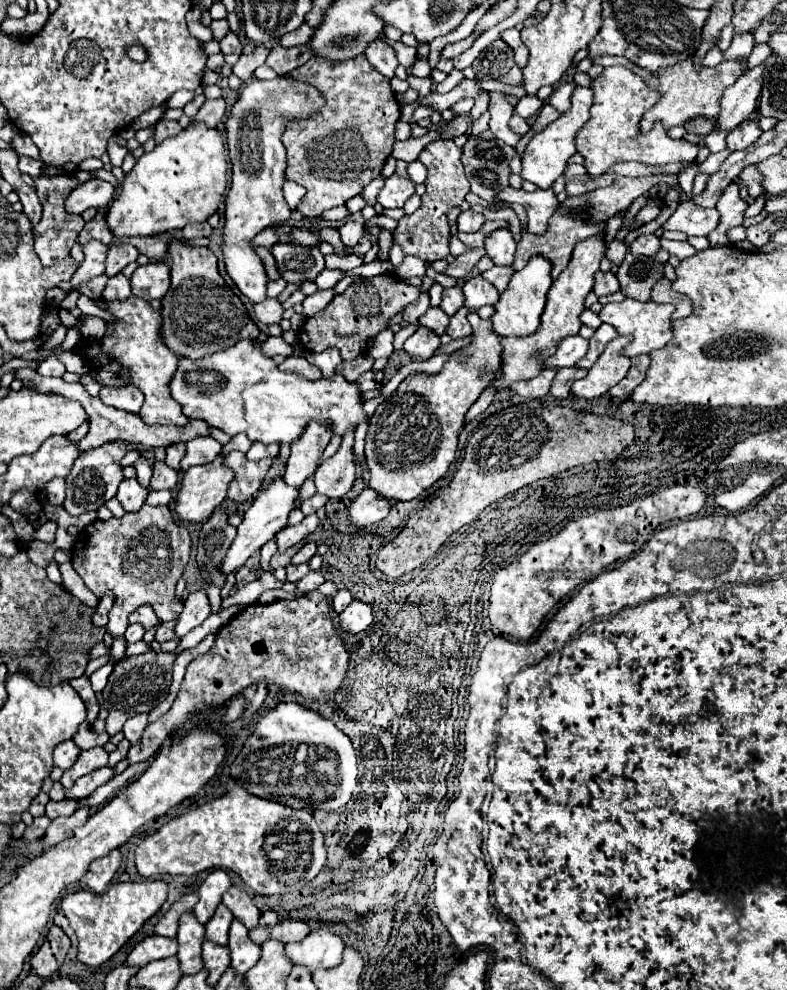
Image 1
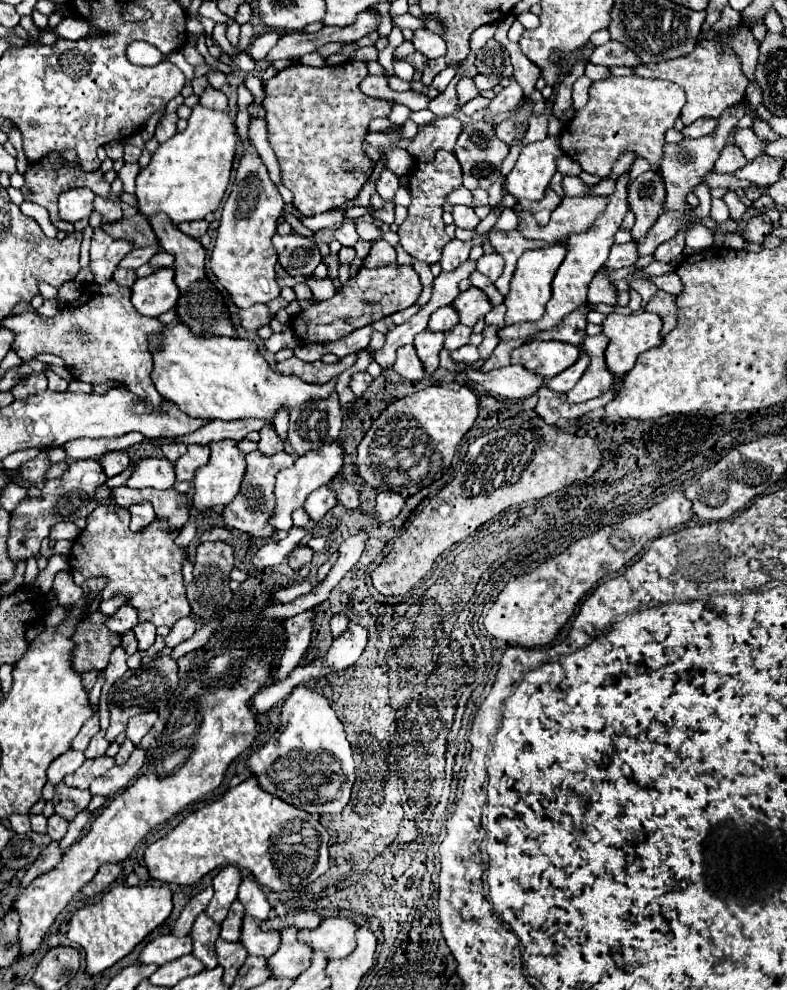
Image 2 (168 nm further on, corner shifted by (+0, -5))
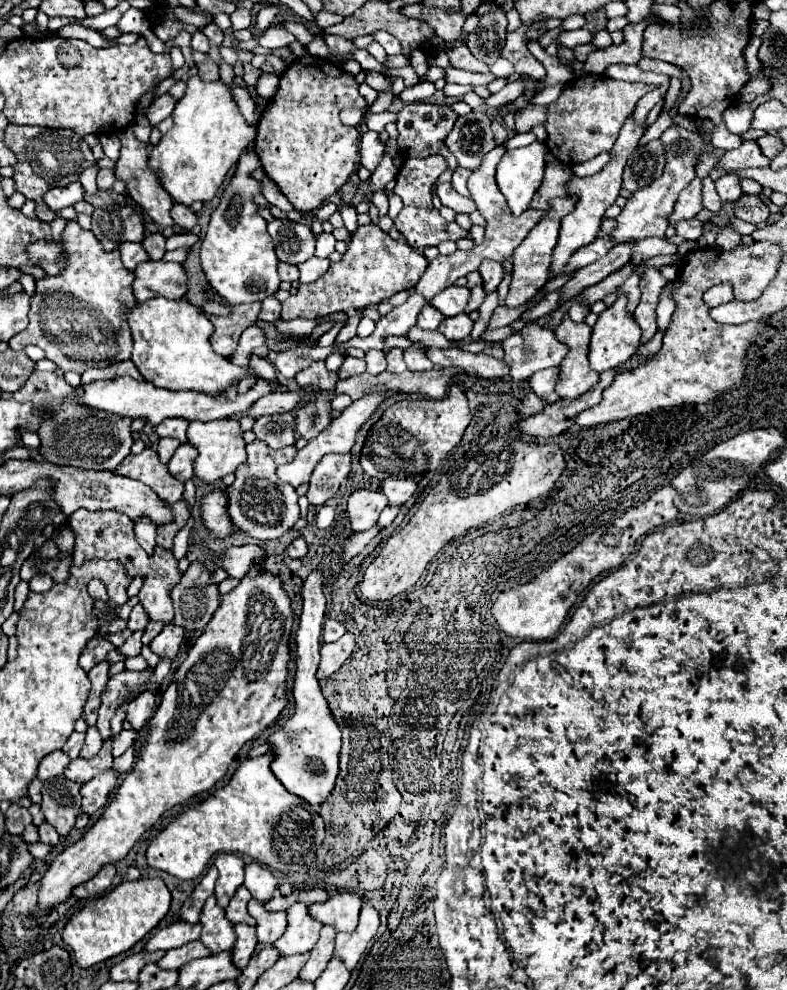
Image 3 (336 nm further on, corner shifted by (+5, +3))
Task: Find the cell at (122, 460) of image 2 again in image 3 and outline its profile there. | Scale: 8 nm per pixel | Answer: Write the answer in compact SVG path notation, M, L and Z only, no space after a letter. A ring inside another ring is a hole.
M39 372L27 380L27 384L13 394L15 400L37 400L35 408L47 416L39 424L39 456L51 464L75 466L83 470L115 470L129 454L133 436L131 436L131 418L119 414L107 414L103 410L81 406L79 398L83 396L83 386L69 386L63 376L51 372Z

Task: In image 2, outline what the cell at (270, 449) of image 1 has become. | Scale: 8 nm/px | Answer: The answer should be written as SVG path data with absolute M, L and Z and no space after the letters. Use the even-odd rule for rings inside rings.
M264 426L262 430L260 430L260 442L258 442L258 450L262 452L262 454L276 454L276 452L282 452L282 448L284 448L284 444L282 444L282 440L278 438L278 434L274 432L274 426Z

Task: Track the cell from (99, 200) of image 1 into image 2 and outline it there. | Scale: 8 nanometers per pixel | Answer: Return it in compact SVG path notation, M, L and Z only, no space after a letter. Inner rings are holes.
M76 188L60 194L58 198L58 208L60 208L60 218L64 222L76 222L82 218L88 218L92 214L92 202L96 194L88 188Z

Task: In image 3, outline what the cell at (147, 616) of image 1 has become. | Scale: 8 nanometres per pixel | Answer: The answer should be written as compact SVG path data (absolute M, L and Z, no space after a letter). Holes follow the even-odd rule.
M133 632L133 636L131 638L127 638L125 640L125 644L121 646L121 648L117 648L117 652L119 654L123 654L125 658L129 658L129 656L139 656L141 654L141 636L143 636L143 632Z

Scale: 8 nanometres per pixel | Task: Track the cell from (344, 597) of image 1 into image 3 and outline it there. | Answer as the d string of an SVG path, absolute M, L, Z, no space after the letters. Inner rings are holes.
M329 618L323 626L323 642L335 642L345 634L345 626L333 618Z

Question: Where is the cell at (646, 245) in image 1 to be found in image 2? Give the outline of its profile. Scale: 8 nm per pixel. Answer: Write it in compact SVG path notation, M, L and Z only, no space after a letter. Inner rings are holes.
M636 242L614 244L612 250L610 250L610 256L606 260L606 266L616 270L616 268L622 268L622 266L632 266L638 258L640 258L640 254L638 254L638 244Z

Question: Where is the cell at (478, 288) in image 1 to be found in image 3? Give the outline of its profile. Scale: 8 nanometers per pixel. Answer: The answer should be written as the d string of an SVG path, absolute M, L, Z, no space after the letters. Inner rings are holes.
M449 286L441 294L433 296L429 302L443 316L457 316L465 310L467 300L469 300L469 290L465 286Z

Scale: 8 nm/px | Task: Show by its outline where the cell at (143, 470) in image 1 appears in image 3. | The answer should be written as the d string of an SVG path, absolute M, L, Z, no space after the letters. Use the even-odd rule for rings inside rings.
M161 438L159 440L159 458L161 458L161 462L169 462L169 458L173 456L173 452L181 446L183 442L179 442L179 440L175 440L175 438Z

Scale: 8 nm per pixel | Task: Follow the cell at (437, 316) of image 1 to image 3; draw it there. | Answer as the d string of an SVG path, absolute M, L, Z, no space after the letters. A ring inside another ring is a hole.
M417 344L415 350L407 350L407 354L405 354L405 364L407 364L407 370L411 370L411 372L433 368L433 362L423 354L423 350L419 350L419 346L421 344Z

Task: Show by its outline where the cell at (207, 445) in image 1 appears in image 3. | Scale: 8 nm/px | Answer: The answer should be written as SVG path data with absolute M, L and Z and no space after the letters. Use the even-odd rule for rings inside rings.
M185 442L175 450L167 468L169 468L171 476L175 476L179 482L185 482L185 480L193 478L193 462L195 462L195 448L187 446L187 442Z

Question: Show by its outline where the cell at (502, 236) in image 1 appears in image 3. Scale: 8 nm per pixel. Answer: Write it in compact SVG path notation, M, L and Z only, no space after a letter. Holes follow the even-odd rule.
M481 262L479 274L483 278L483 288L487 294L495 292L503 280L503 266L499 262Z

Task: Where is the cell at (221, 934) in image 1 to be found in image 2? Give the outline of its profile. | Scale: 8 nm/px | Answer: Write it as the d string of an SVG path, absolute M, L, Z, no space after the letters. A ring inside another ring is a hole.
M238 900L232 902L226 920L220 924L220 938L226 942L238 942L240 938L240 922L244 918L244 908Z

